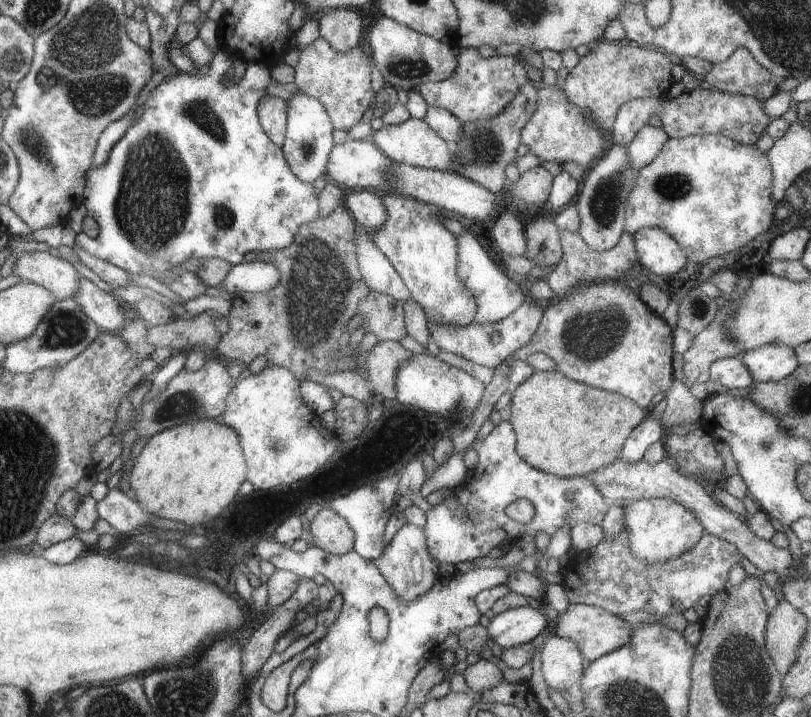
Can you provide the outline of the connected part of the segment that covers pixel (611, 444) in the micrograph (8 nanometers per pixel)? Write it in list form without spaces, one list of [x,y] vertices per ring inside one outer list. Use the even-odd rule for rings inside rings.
[[[534,371],[534,374],[512,388],[510,418],[517,436],[517,452],[538,470],[559,477],[586,477],[612,464],[621,454],[625,440],[644,422],[646,412],[628,397],[570,379],[560,371]]]

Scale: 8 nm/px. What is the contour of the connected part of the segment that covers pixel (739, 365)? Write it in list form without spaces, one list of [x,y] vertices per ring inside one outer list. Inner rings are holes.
[[[740,356],[721,358],[712,363],[709,378],[726,388],[746,388],[755,383],[746,364]]]

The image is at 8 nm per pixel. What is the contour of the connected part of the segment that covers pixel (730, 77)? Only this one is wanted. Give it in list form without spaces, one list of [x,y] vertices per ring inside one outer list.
[[[740,47],[728,60],[713,65],[712,70],[702,78],[710,86],[725,93],[756,97],[766,101],[776,95],[774,75],[765,69],[747,48]]]

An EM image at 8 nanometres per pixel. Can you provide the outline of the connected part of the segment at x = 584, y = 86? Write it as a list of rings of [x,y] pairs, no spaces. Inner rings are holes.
[[[603,38],[597,45],[591,46],[578,64],[569,70],[563,87],[566,96],[575,105],[590,110],[591,119],[597,121],[606,132],[612,132],[617,112],[623,104],[648,97],[666,99],[668,88],[673,86],[670,72],[672,60],[668,58],[668,53],[640,48],[634,42],[626,41],[626,46],[622,46],[622,42]]]

